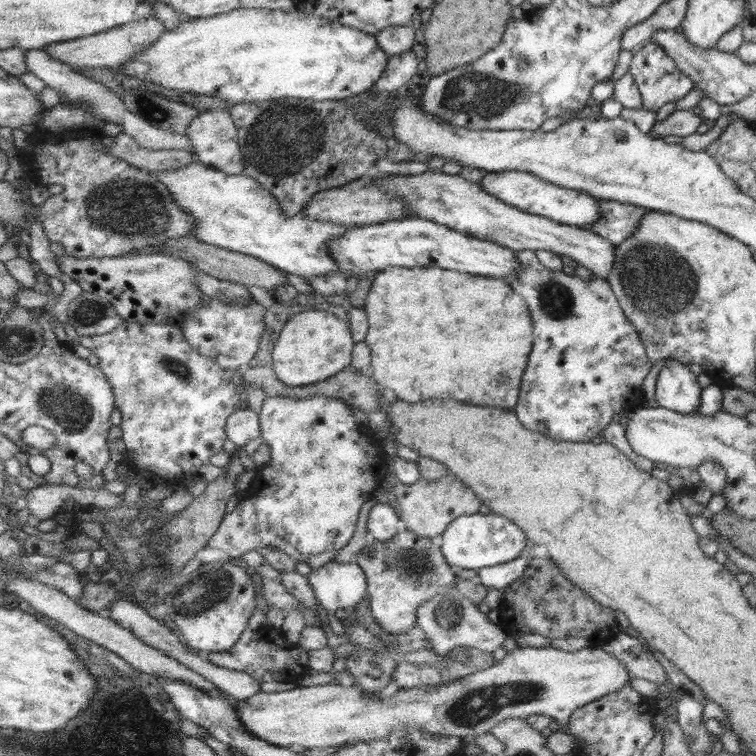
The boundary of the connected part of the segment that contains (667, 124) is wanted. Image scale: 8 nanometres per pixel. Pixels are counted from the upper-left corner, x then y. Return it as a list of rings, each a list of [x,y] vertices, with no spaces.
[[[674,109],[674,111],[663,120],[655,121],[648,134],[654,138],[663,138],[667,135],[684,137],[688,134],[695,133],[697,126],[703,122],[707,121],[701,121],[699,117],[693,113],[692,109]]]

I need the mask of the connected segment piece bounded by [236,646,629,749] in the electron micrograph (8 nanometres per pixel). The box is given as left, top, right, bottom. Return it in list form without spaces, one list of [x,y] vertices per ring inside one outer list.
[[[553,646],[548,647],[516,647],[492,667],[481,669],[475,674],[461,680],[454,680],[437,686],[413,687],[409,690],[399,689],[389,698],[379,698],[376,692],[365,692],[364,688],[348,683],[345,686],[337,683],[295,687],[280,692],[263,692],[251,698],[238,699],[236,706],[238,717],[246,729],[261,740],[268,740],[277,746],[293,746],[299,744],[307,749],[342,748],[360,740],[384,739],[392,732],[401,731],[403,727],[416,728],[441,736],[476,737],[492,732],[501,721],[507,719],[529,719],[533,714],[545,714],[555,720],[560,731],[568,732],[570,716],[581,707],[591,704],[613,692],[625,688],[629,679],[625,665],[613,653],[607,652],[603,646],[589,646],[577,652],[567,652]]]

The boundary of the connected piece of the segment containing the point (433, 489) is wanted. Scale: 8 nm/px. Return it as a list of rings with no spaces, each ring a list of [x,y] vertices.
[[[449,474],[437,480],[421,478],[413,484],[405,485],[405,490],[397,494],[398,511],[407,530],[427,539],[442,535],[448,526],[460,516],[475,514],[484,502],[469,485],[458,476]]]

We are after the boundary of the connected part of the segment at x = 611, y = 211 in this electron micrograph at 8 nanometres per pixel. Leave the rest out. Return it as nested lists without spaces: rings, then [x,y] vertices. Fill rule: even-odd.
[[[600,199],[602,215],[589,229],[618,245],[639,230],[640,220],[647,211],[650,209],[621,201]]]

